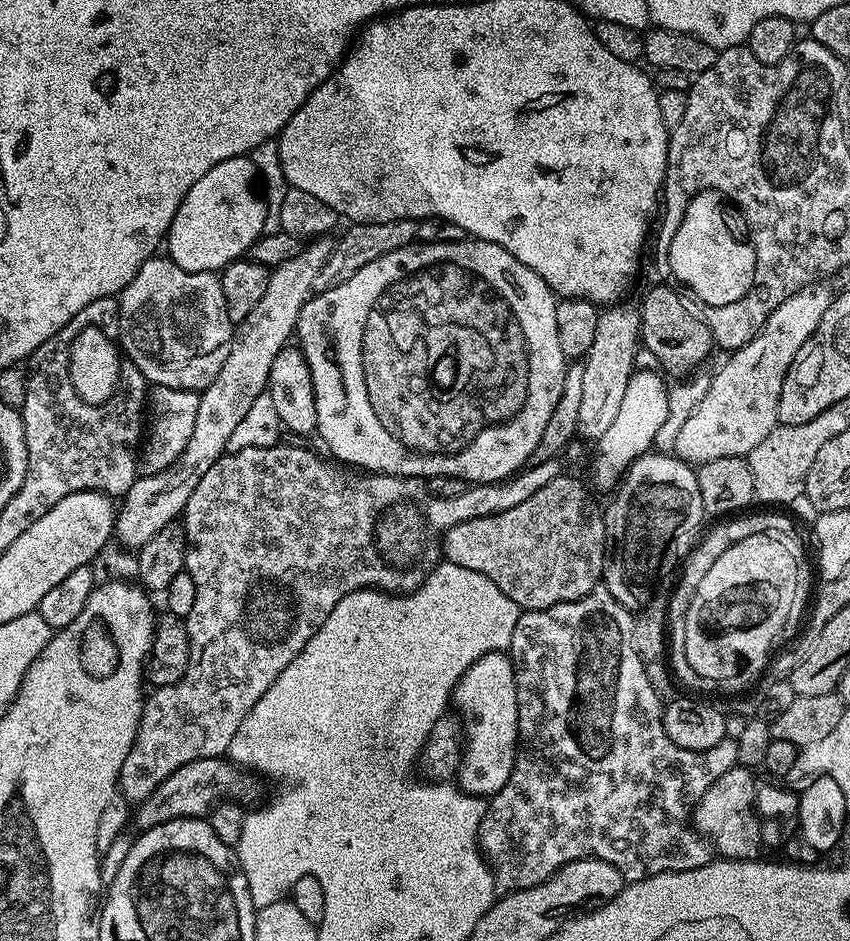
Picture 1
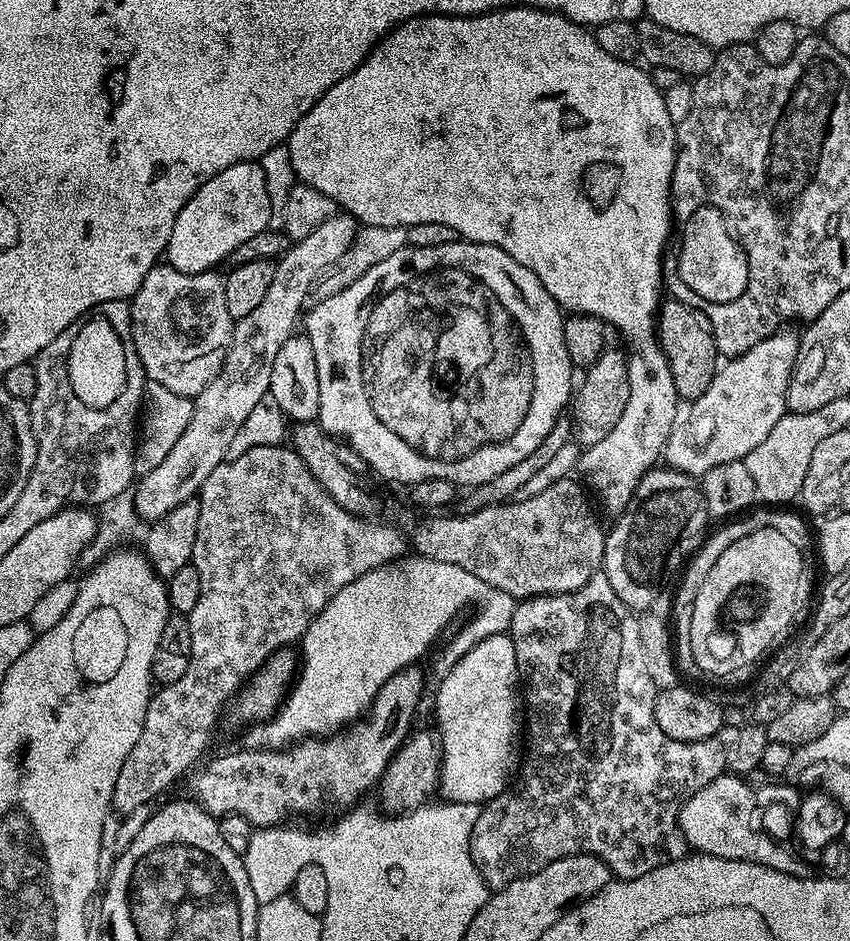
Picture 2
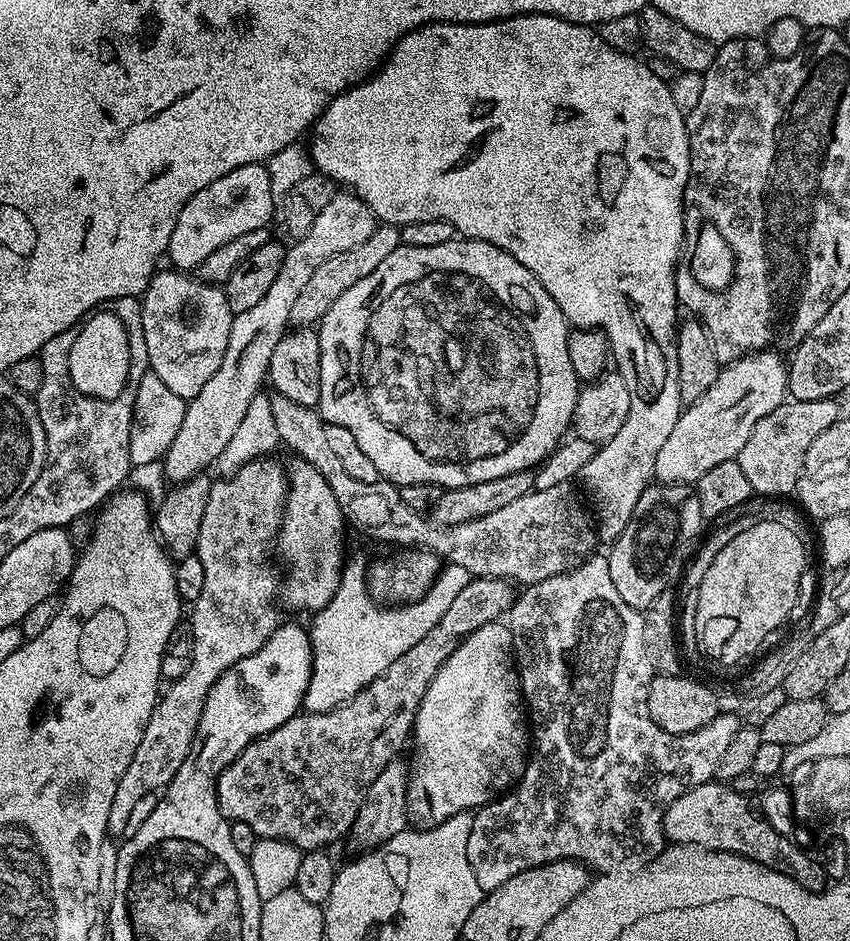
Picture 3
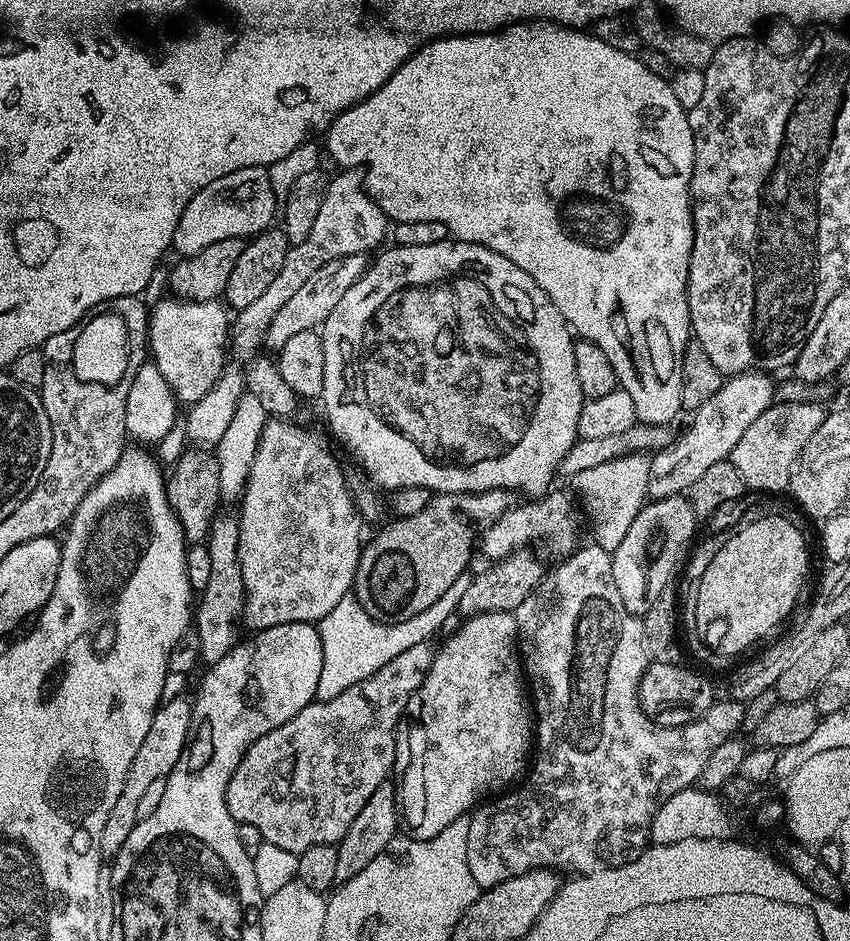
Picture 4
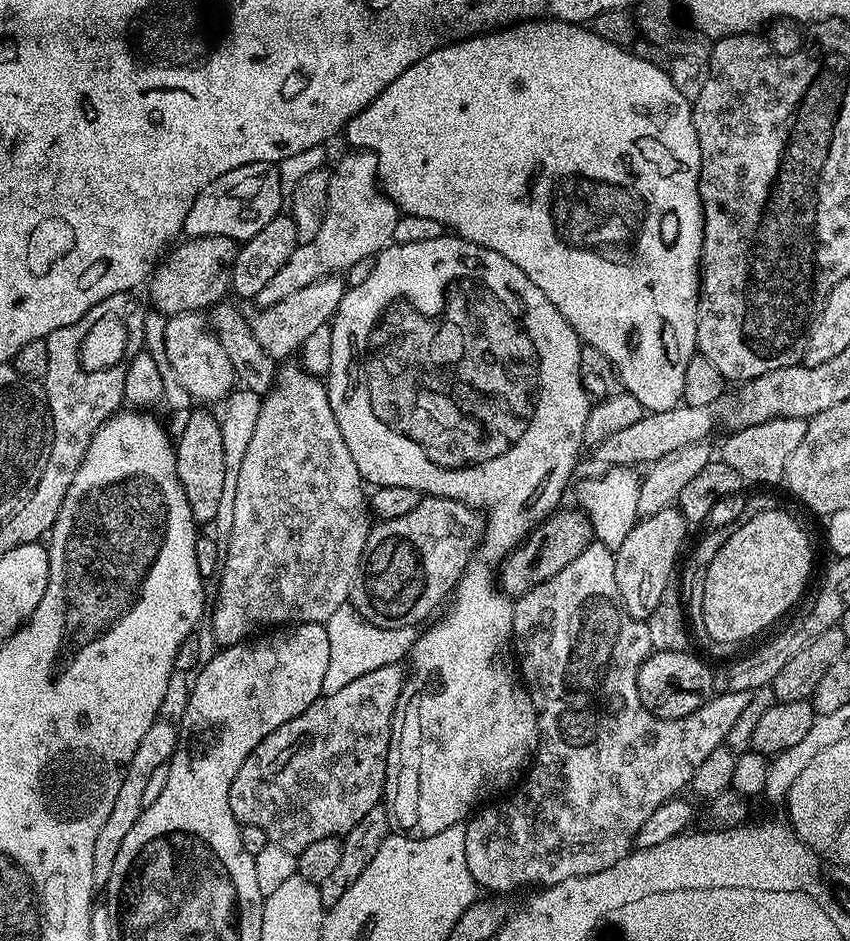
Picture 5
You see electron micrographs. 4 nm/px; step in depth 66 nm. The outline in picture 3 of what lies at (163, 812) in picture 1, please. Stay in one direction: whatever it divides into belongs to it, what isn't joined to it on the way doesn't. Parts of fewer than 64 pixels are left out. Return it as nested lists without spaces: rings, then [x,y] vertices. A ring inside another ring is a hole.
[[[489,576],[469,579],[454,602],[450,602],[450,610],[442,614],[438,626],[434,626],[434,630],[430,630],[430,634],[426,634],[418,646],[410,646],[402,658],[394,658],[394,662],[390,662],[390,666],[386,666],[386,670],[378,674],[374,682],[358,690],[354,698],[329,712],[297,714],[246,746],[246,750],[242,750],[242,754],[238,754],[238,758],[234,758],[234,762],[230,762],[230,766],[226,766],[226,770],[222,770],[216,780],[216,797],[222,814],[229,822],[246,822],[257,838],[286,840],[301,853],[324,850],[329,847],[327,844],[331,840],[340,840],[343,836],[345,839],[358,818],[358,810],[362,810],[362,802],[374,778],[378,778],[389,762],[401,755],[400,747],[411,737],[418,706],[434,674],[440,672],[446,658],[454,654],[464,637],[482,626],[497,623],[512,607],[513,599],[514,588],[507,580]]]

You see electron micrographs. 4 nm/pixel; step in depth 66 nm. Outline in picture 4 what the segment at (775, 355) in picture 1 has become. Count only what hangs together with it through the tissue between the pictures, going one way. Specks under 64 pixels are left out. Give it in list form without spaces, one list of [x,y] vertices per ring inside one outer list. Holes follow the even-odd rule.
[[[753,370],[727,377],[718,394],[714,394],[710,402],[702,402],[700,409],[691,413],[692,425],[681,436],[679,433],[670,446],[655,453],[650,459],[648,495],[651,499],[661,500],[687,493],[709,466],[731,457],[734,446],[738,446],[738,438],[746,434],[750,422],[754,422],[758,414],[765,412],[774,403],[774,384],[772,388],[772,380],[768,376],[771,375]]]

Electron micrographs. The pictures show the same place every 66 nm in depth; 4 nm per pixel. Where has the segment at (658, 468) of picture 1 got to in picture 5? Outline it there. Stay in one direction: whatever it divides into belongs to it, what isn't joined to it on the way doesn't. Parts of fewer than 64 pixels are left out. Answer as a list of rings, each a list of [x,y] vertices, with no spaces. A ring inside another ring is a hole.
[[[673,506],[666,510],[658,510],[658,514],[637,519],[634,530],[626,534],[626,542],[622,542],[622,546],[615,549],[614,574],[618,590],[625,610],[635,620],[647,621],[648,616],[653,614],[654,608],[661,601],[666,582],[677,571],[676,559],[684,548],[684,539],[687,538],[688,531],[688,521],[681,514],[679,507]]]

